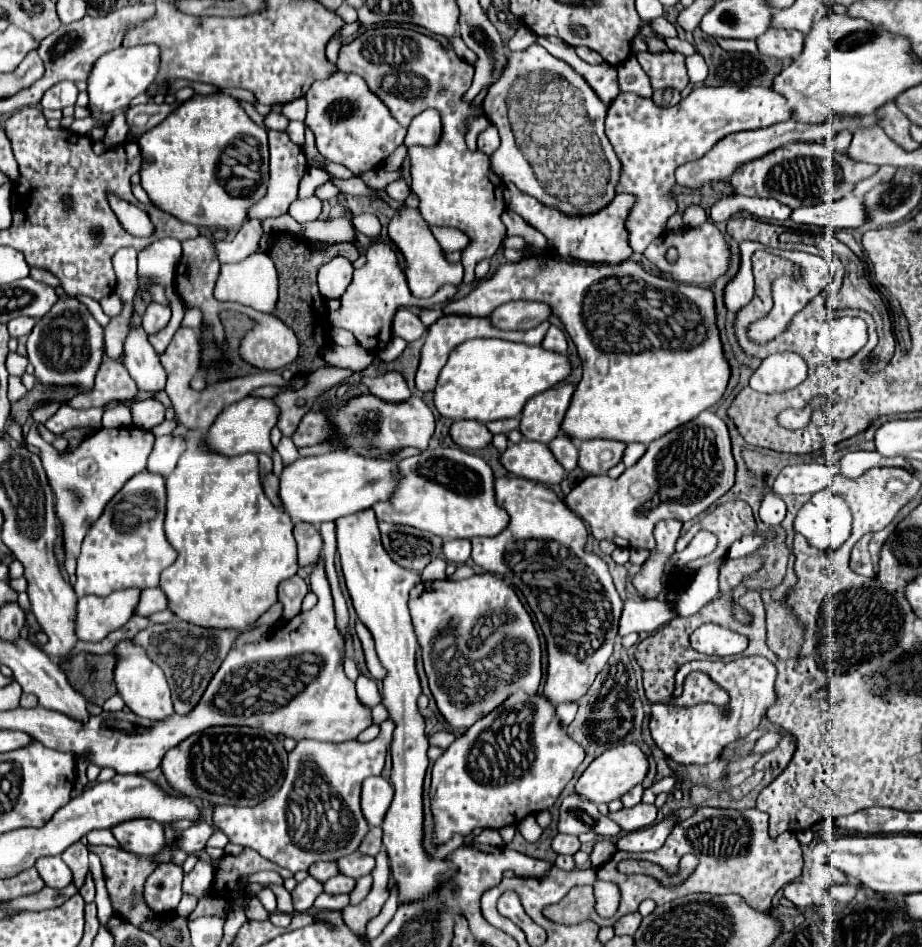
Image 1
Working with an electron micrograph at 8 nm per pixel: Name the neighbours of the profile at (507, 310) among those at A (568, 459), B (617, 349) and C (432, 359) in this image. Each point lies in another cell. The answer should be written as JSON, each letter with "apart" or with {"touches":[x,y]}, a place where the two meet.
{"A":"apart","B":{"touches":[525,299]},"C":{"touches":[515,329]}}

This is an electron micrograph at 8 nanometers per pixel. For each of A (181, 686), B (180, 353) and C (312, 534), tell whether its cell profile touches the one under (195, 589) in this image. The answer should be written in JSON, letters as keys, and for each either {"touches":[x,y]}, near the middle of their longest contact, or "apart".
{"A":{"touches":[207,626]},"B":{"touches":[198,429]},"C":{"touches":[296,544]}}

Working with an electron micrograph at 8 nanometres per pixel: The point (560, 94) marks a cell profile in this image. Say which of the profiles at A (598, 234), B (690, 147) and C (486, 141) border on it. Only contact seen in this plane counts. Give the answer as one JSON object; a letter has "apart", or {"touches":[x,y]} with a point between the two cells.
{"A":{"touches":[557,209]},"B":{"touches":[613,148]},"C":{"touches":[498,135]}}

